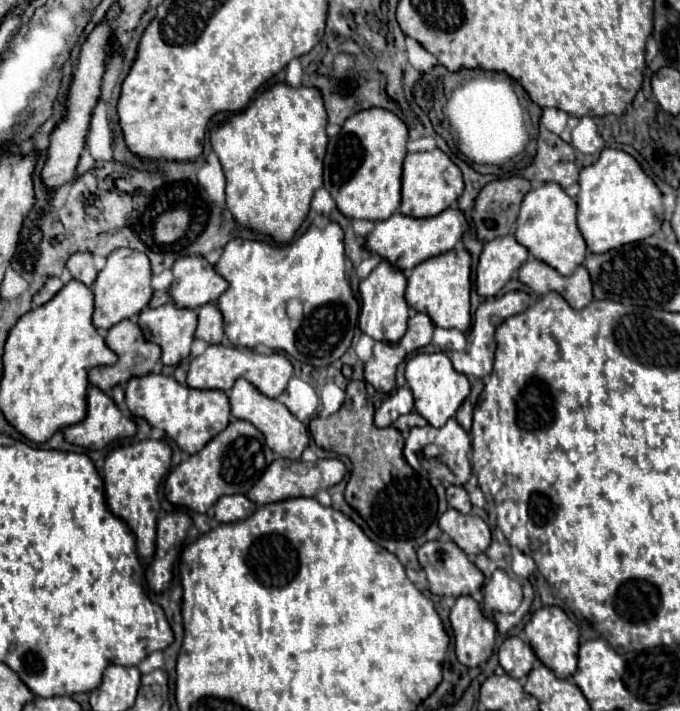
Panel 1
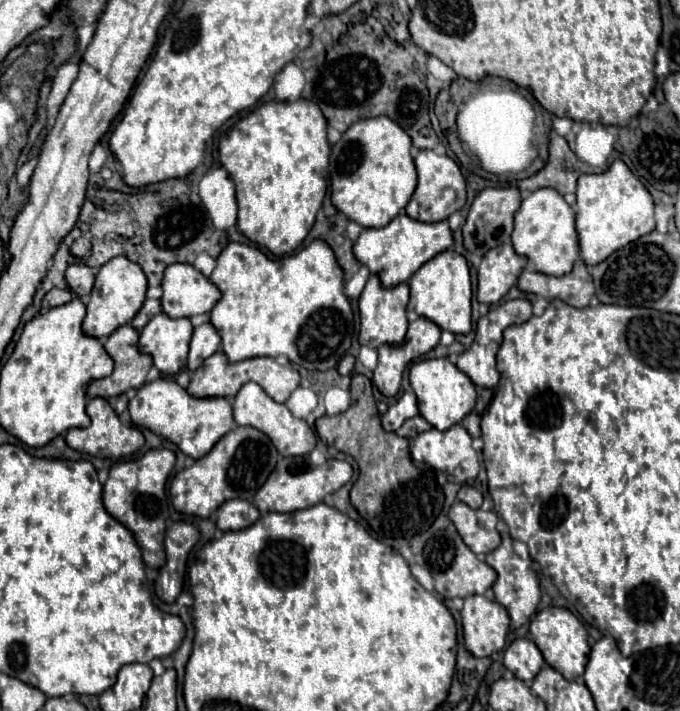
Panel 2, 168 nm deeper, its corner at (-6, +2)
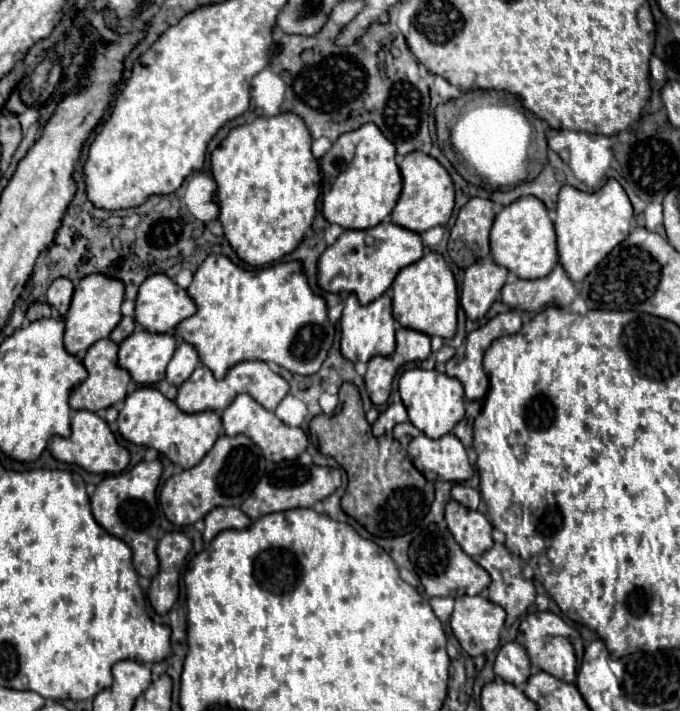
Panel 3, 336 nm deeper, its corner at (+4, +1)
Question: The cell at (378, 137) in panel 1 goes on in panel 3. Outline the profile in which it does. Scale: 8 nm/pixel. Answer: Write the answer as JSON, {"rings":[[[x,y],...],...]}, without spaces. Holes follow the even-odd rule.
{"rings":[[[367,123],[363,127],[359,127],[357,131],[349,131],[343,133],[331,147],[331,151],[327,155],[323,155],[321,159],[321,173],[323,173],[323,217],[329,223],[337,223],[343,229],[371,229],[379,223],[383,223],[385,219],[389,219],[399,193],[401,193],[401,173],[399,167],[395,163],[395,147],[391,141],[387,141],[383,137],[383,133],[379,131],[377,125]]]}

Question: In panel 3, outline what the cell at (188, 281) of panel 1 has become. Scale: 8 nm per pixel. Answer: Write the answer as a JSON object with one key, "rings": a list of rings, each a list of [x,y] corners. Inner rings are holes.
{"rings":[[[159,273],[153,277],[147,277],[137,293],[135,301],[135,323],[141,325],[149,333],[171,333],[183,319],[191,317],[197,311],[195,303],[187,295],[185,289],[177,287],[167,275]]]}

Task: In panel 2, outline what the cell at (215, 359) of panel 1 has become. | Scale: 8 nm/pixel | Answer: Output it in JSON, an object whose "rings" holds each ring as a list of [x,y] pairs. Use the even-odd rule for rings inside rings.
{"rings":[[[215,352],[195,370],[195,374],[187,386],[187,392],[193,396],[199,396],[199,398],[205,398],[205,396],[229,398],[229,396],[235,396],[239,392],[239,388],[247,382],[257,382],[275,402],[285,402],[291,396],[291,392],[299,386],[299,372],[291,366],[281,366],[275,358],[257,356],[257,358],[249,358],[249,360],[231,364],[223,352]]]}

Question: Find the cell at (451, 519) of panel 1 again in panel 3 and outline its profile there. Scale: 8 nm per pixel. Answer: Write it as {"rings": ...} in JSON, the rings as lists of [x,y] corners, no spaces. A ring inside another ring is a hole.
{"rings":[[[449,501],[445,509],[445,519],[455,541],[467,555],[477,557],[493,547],[493,527],[481,511],[471,511],[457,501]]]}

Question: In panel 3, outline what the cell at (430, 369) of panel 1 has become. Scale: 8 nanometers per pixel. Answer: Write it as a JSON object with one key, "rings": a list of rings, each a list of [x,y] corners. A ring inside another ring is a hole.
{"rings":[[[407,369],[399,377],[399,393],[403,399],[403,405],[407,407],[409,421],[427,437],[439,439],[447,433],[453,431],[457,421],[463,419],[465,415],[465,405],[463,405],[463,385],[457,379],[451,379],[445,373],[439,371],[427,371],[427,369]]]}

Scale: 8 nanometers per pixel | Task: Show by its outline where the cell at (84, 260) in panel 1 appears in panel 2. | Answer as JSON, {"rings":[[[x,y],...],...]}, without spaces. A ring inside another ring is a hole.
{"rings":[[[71,264],[65,272],[67,284],[75,296],[81,300],[87,300],[91,294],[91,288],[95,284],[95,272],[87,264]]]}

